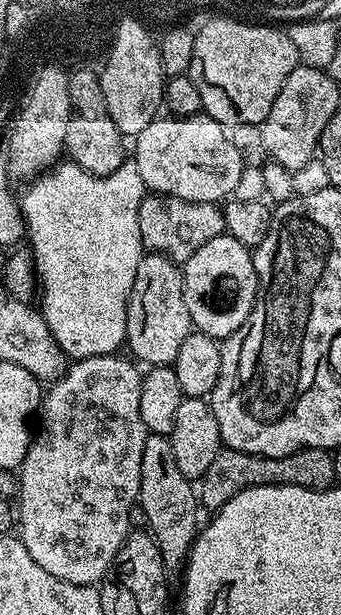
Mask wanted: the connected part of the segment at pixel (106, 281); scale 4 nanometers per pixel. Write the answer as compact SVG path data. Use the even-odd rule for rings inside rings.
M59 161L45 173L39 174L31 183L34 184L23 195L20 195L20 206L22 216L26 219L26 235L28 243L29 239L31 243L29 246L32 248L34 256L34 269L37 282L40 284L40 295L42 291L42 304L40 304L42 317L48 325L56 345L60 345L60 349L71 360L115 354L119 350L117 347L126 343L126 307L130 303L130 290L134 284L136 269L144 254L140 237L140 217L138 216L142 200L148 194L144 181L133 161L122 162L120 169L116 169L116 173L108 173L107 175L92 175L84 169L80 169L80 165L69 161Z

